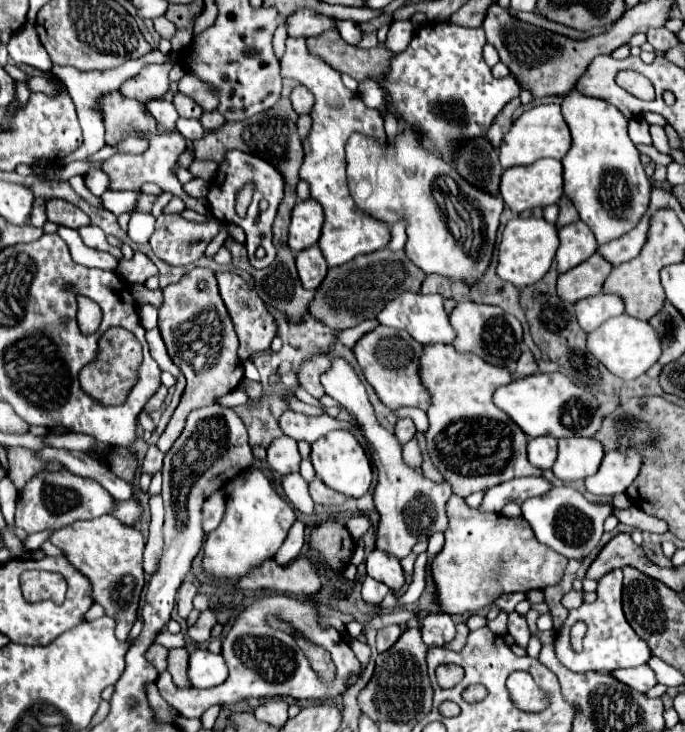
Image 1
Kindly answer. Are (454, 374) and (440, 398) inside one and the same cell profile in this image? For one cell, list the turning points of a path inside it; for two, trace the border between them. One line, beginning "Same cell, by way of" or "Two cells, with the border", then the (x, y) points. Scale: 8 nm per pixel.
Same cell, by way of (445, 384)

